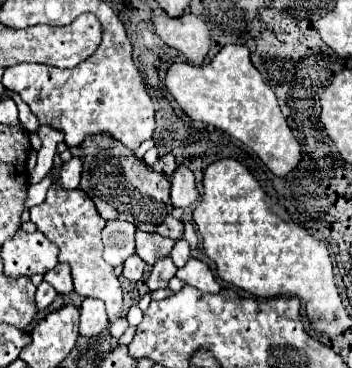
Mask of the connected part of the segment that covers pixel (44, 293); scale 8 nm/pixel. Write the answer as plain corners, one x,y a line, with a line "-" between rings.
42,281
38,285
38,291
36,291
36,307
38,309
46,309
54,299
56,299
56,289
52,285
48,285
46,281

